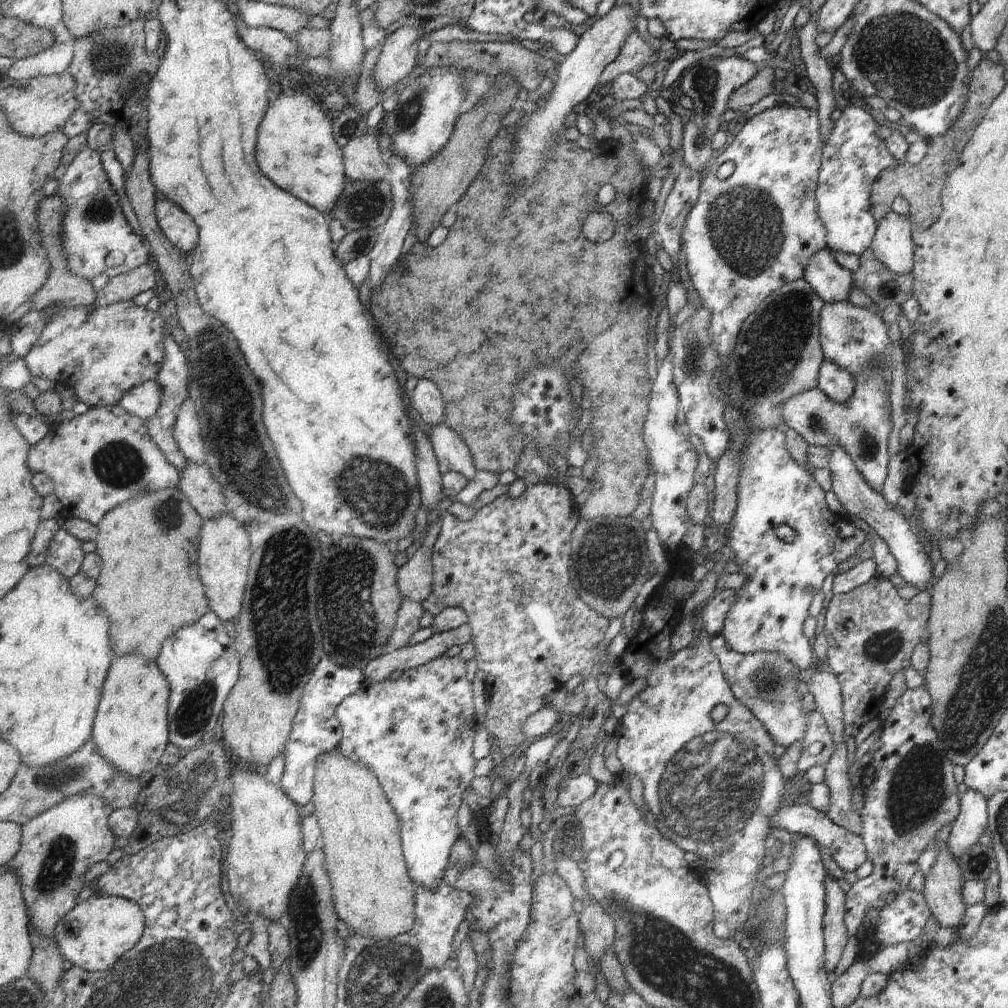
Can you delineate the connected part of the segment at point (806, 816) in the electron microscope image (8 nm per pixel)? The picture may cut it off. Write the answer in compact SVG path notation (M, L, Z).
M806 801L799 804L794 803L792 806L785 804L780 806L771 818L771 826L784 829L791 833L806 834L808 837L812 837L820 845L826 846L830 856L832 856L836 864L838 864L844 872L854 872L867 861L867 850L861 836L838 826L834 821L831 821L826 814L812 808Z

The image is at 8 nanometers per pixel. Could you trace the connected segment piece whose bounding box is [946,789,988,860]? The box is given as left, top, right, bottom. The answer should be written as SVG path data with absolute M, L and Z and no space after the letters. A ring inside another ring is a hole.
M968 789L961 794L960 814L952 824L947 840L950 854L958 860L972 845L978 843L987 823L987 800L976 791Z

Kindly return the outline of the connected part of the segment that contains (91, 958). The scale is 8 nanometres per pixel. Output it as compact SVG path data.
M97 894L62 919L57 928L57 942L69 965L85 968L91 973L110 973L139 945L146 927L145 911L137 902L116 895Z

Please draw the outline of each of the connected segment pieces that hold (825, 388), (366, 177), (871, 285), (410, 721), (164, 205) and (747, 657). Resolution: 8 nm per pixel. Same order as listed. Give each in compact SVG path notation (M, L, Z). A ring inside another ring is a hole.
M824 359L819 368L818 388L828 398L840 404L845 403L852 396L854 390L854 375L846 369Z
M373 130L364 136L356 137L346 151L346 170L354 181L384 181L388 160L384 160L384 151L380 147L378 134Z
M865 250L860 256L858 270L852 274L853 286L866 292L874 304L885 309L890 304L902 306L914 296L914 273L899 275L886 268L872 252Z
M443 656L417 669L406 671L397 680L374 682L366 679L361 689L349 696L337 710L342 721L344 738L339 754L352 763L373 770L381 780L402 823L403 846L410 874L418 885L435 891L443 882L453 848L462 832L458 829L458 814L464 792L473 786L478 768L475 757L476 702L474 684L469 678L469 661L459 656Z
M160 195L157 200L157 217L168 238L187 254L200 245L200 228L196 220L182 210L176 202Z
M724 589L718 596L702 606L703 628L709 634L714 654L721 661L725 678L728 680L733 695L754 713L754 716L765 726L775 743L786 749L795 742L802 742L807 731L810 712L802 707L802 696L798 693L799 680L795 677L800 669L793 665L782 653L734 652L724 637L725 618L737 600L734 589Z

